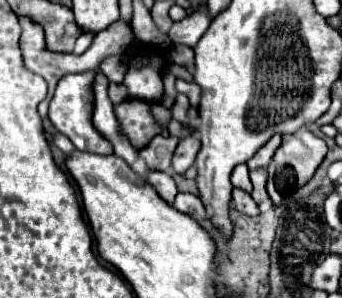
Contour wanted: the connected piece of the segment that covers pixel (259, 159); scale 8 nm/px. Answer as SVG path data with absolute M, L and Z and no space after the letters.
M273 135L249 161L247 161L247 167L249 169L259 169L259 167L267 167L269 165L269 161L271 161L271 157L275 155L275 151L277 151L277 147L279 147L279 143L281 143L281 135Z

